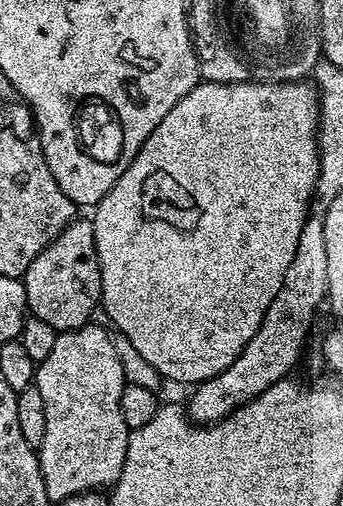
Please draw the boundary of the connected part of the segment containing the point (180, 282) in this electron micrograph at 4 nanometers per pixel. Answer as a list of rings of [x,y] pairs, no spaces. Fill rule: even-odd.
[[[305,79],[288,80],[282,83],[258,83],[254,80],[240,84],[199,82],[192,91],[184,94],[184,98],[180,98],[180,102],[176,102],[176,106],[172,106],[172,110],[168,110],[168,114],[160,121],[160,126],[156,126],[156,130],[152,130],[152,134],[148,134],[148,142],[144,142],[144,146],[136,154],[136,158],[132,158],[128,170],[124,170],[124,174],[120,174],[120,178],[116,178],[112,190],[108,190],[108,194],[104,194],[104,198],[93,209],[92,223],[96,234],[96,254],[100,262],[100,282],[102,283],[101,311],[103,313],[106,311],[107,318],[115,324],[113,327],[122,332],[124,338],[128,338],[128,342],[132,342],[132,346],[136,346],[136,351],[158,371],[159,376],[167,381],[175,380],[178,384],[197,386],[208,378],[216,378],[216,374],[220,374],[220,370],[228,370],[228,366],[232,366],[232,362],[236,362],[236,358],[240,358],[244,346],[248,346],[248,342],[252,342],[252,334],[256,334],[256,330],[260,330],[260,322],[264,322],[264,314],[268,314],[268,306],[272,306],[272,298],[276,298],[276,294],[284,282],[284,274],[288,274],[288,266],[292,266],[292,258],[296,258],[296,242],[300,242],[300,230],[304,230],[307,219],[311,215],[310,199],[312,201],[315,199],[318,171],[320,170],[317,133],[319,115],[320,93],[313,83],[307,82]]]

